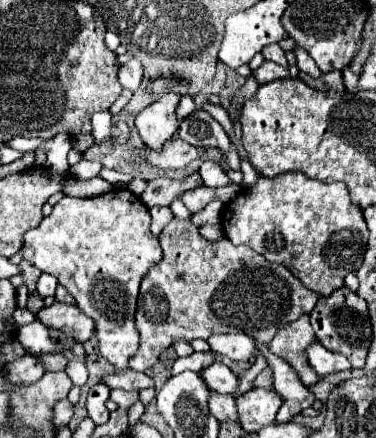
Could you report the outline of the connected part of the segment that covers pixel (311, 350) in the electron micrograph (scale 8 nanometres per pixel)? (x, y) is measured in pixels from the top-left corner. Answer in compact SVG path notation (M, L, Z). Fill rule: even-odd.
M319 342L309 344L307 350L305 350L305 354L307 354L307 360L309 360L311 368L313 368L319 376L325 376L325 374L331 374L331 372L337 372L337 370L347 370L347 368L351 368L349 360L347 360L343 354L329 352L329 350L323 348Z

